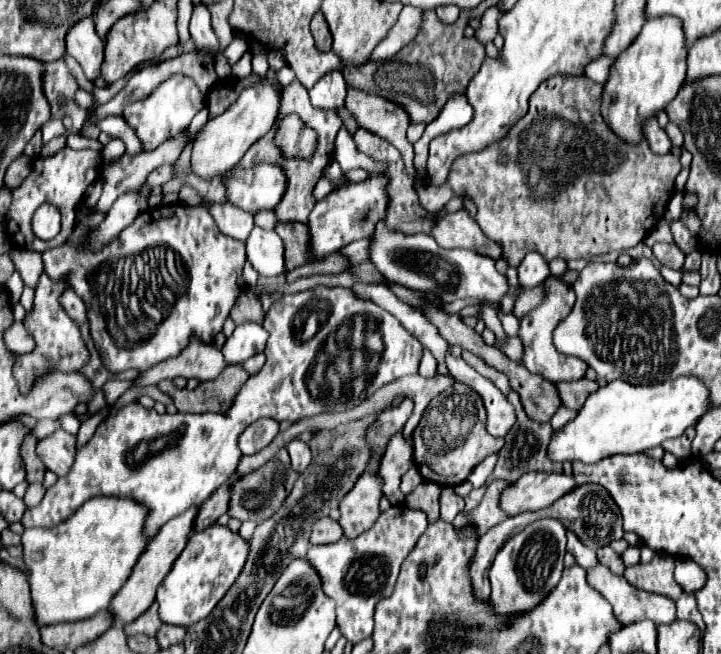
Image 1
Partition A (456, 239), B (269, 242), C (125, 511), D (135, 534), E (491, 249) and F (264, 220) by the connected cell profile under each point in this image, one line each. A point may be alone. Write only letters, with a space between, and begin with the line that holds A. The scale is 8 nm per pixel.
A E
B
C D
F

